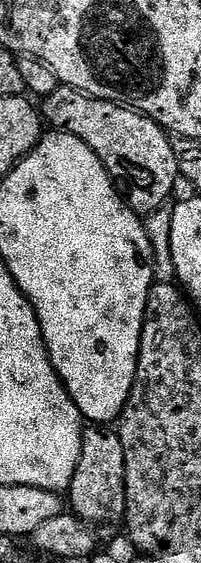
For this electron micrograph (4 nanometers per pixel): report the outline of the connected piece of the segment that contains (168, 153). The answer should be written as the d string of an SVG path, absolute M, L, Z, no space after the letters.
M56 85L45 97L44 107L42 103L42 119L47 126L49 123L49 128L65 131L90 145L113 180L120 185L125 183L132 190L126 202L141 217L158 210L171 197L176 179L181 178L169 132L130 107L111 103L109 99L95 99L74 87Z

